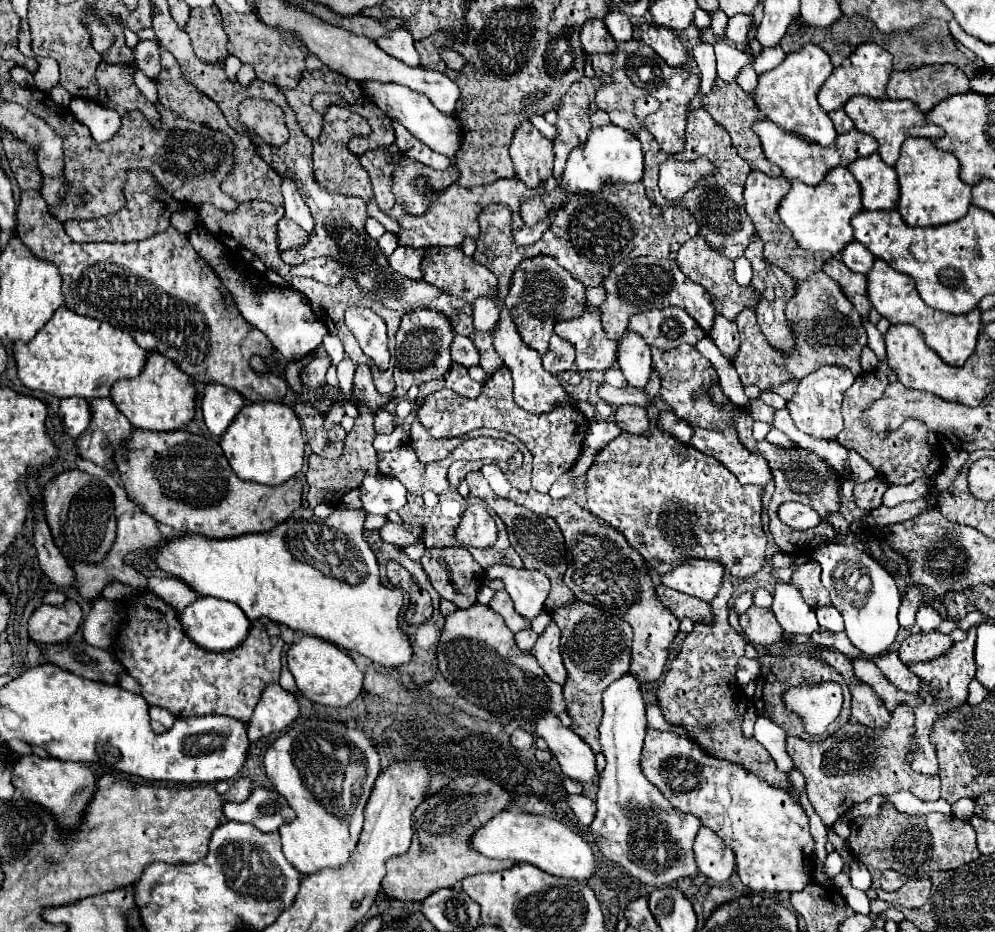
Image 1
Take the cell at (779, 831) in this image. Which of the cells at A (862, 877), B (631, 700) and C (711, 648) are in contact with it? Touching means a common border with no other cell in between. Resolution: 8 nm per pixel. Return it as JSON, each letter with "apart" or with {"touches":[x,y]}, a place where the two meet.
{"A":"apart","B":{"touches":[657,787]},"C":{"touches":[738,765]}}

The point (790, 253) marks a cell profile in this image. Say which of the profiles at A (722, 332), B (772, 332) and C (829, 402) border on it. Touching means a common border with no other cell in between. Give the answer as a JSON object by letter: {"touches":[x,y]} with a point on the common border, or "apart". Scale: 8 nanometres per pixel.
{"A":"apart","B":{"touches":[769,261]},"C":"apart"}

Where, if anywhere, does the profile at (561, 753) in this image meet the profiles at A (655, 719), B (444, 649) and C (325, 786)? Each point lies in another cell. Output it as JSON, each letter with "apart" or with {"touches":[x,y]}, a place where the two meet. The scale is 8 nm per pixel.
{"A":"apart","B":{"touches":[543,714]},"C":"apart"}

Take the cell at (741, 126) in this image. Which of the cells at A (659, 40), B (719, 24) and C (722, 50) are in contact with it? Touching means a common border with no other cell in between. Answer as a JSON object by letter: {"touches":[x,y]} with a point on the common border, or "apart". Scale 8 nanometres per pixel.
{"A":"apart","B":"apart","C":{"touches":[725,80]}}

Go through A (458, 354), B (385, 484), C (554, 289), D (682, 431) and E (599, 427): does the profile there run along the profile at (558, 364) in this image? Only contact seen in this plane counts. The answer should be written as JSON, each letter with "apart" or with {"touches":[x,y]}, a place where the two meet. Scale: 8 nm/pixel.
{"A":"apart","B":"apart","C":{"touches":[548,344]},"D":"apart","E":"apart"}

